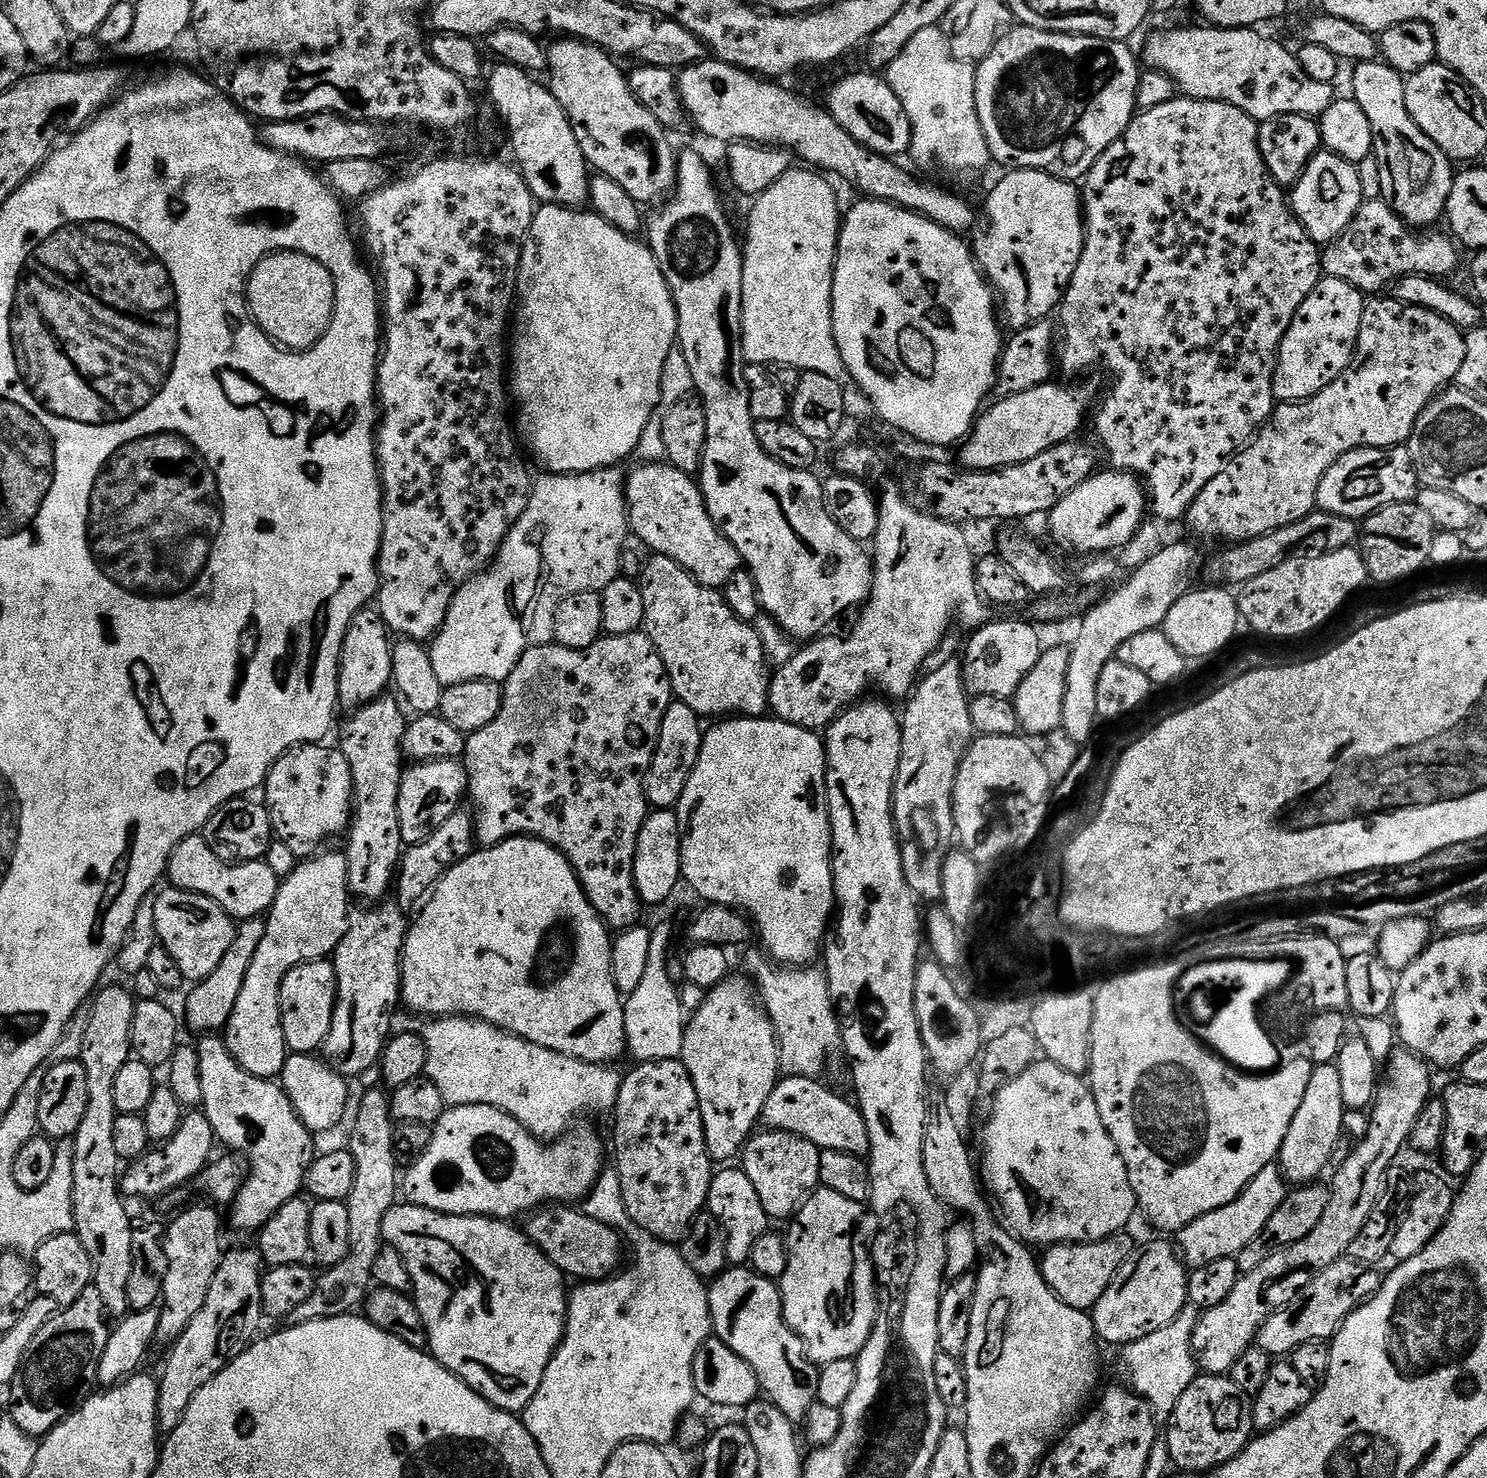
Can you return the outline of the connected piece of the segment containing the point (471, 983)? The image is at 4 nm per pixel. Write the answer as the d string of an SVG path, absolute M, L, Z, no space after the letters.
M511 836L500 844L474 850L466 859L459 860L445 876L440 877L436 887L423 901L419 912L420 917L413 919L408 925L404 952L400 955L400 998L405 1009L408 1007L423 1018L470 1016L485 1020L487 1024L495 1024L502 1031L513 1032L515 1036L534 1042L546 1050L554 1050L558 1054L573 1056L591 1064L612 1066L617 1063L615 1060L620 1055L628 1052L624 1005L622 994L616 988L616 973L612 962L613 937L598 910L594 910L594 906L586 898L571 862L557 848L544 840L535 840L533 836Z

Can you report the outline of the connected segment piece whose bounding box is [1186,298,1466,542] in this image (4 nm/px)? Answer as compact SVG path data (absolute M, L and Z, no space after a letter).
M1372 298L1365 303L1360 337L1356 343L1356 353L1352 355L1351 366L1338 378L1334 378L1334 382L1330 382L1330 386L1326 386L1326 390L1310 397L1309 400L1277 403L1273 407L1272 417L1264 423L1264 427L1260 429L1255 439L1241 448L1228 461L1228 464L1222 470L1222 474L1218 474L1218 478L1213 478L1212 481L1206 482L1206 486L1202 486L1202 494L1198 494L1198 498L1194 498L1186 517L1186 525L1188 524L1189 530L1194 535L1205 536L1208 540L1239 542L1250 538L1258 538L1262 534L1266 534L1270 530L1278 530L1282 526L1290 526L1294 522L1306 518L1310 513L1317 511L1318 486L1322 482L1326 470L1330 466L1334 466L1334 462L1338 462L1338 458L1342 458L1355 448L1394 448L1407 445L1408 439L1411 438L1414 430L1414 422L1418 422L1418 414L1422 414L1422 410L1426 410L1429 402L1455 381L1458 370L1462 370L1462 362L1466 358L1466 342L1464 341L1464 332L1454 327L1449 320L1442 318L1442 314L1438 314L1434 310L1410 306L1391 298L1380 299L1384 298Z

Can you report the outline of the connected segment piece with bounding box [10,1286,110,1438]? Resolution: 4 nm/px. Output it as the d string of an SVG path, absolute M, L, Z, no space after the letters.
M95 1286L82 1290L79 1298L57 1311L30 1342L22 1366L12 1379L12 1409L10 1415L26 1434L37 1438L47 1436L69 1414L75 1412L97 1387L96 1375L102 1350L106 1350L110 1317L105 1311L102 1294Z

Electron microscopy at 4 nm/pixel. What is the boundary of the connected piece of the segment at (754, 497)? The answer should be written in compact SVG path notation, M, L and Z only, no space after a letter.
M681 151L676 165L676 187L672 189L670 195L659 205L660 212L656 212L646 224L646 243L651 248L654 258L658 258L658 266L666 278L666 282L672 291L672 297L676 303L676 334L678 337L678 347L682 354L686 354L686 362L690 365L690 374L694 374L694 392L706 410L706 446L702 454L700 471L698 473L698 483L700 492L704 496L704 501L708 507L708 513L712 521L719 526L725 538L738 550L743 567L754 578L758 586L758 598L760 607L767 615L774 617L780 624L780 629L787 632L789 636L800 642L808 642L821 634L827 633L828 628L851 604L860 606L867 601L872 593L872 558L866 551L865 545L859 540L850 538L834 518L826 510L824 501L824 485L821 477L816 477L815 471L794 470L790 466L782 466L774 458L770 458L758 446L756 437L756 426L750 414L750 398L746 390L746 378L744 370L746 361L740 351L740 327L742 326L742 274L744 273L744 253L741 241L736 240L736 232L732 229L732 224L728 221L728 216L724 213L724 204L720 201L720 192L716 189L716 184L712 181L712 172L708 169L708 164L696 152Z

